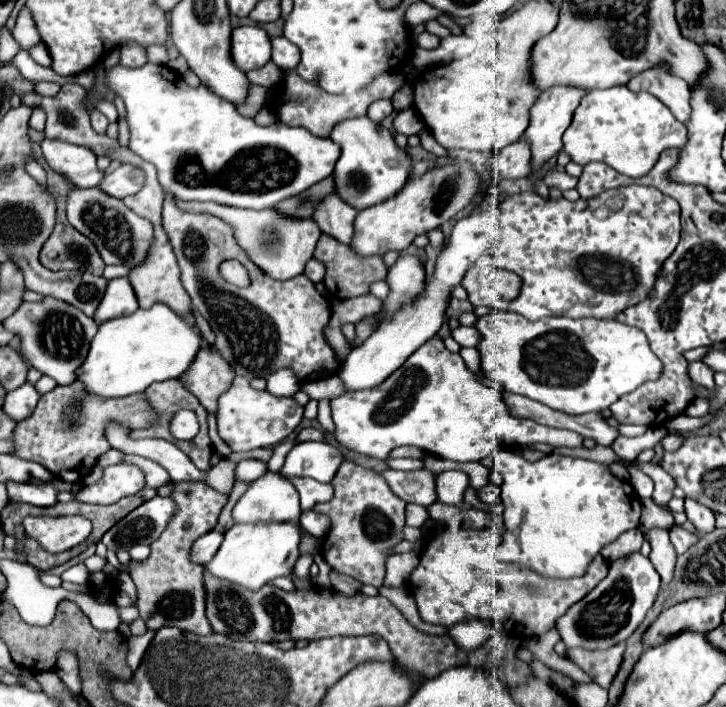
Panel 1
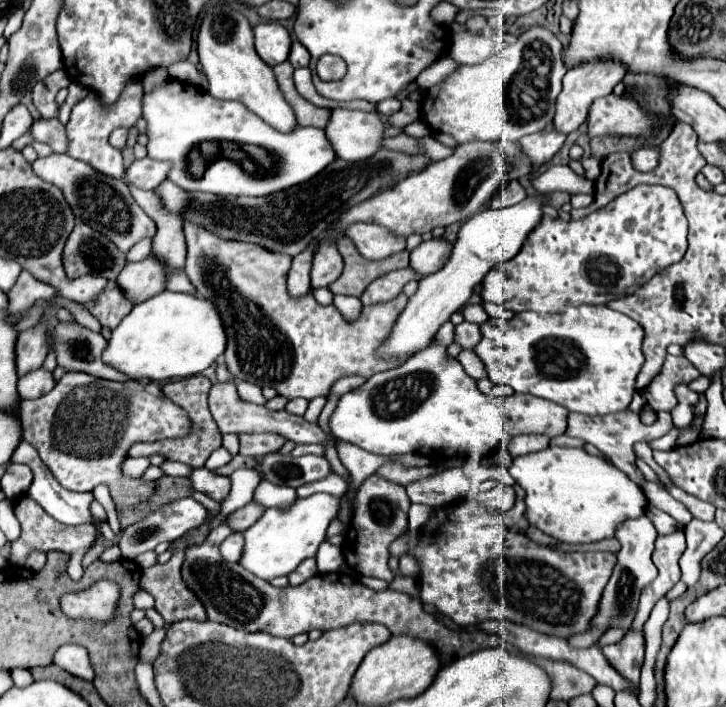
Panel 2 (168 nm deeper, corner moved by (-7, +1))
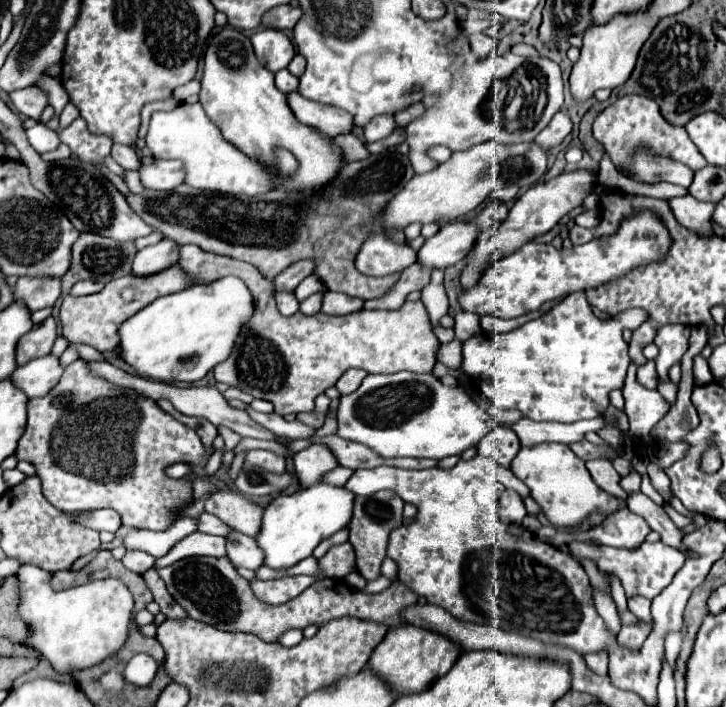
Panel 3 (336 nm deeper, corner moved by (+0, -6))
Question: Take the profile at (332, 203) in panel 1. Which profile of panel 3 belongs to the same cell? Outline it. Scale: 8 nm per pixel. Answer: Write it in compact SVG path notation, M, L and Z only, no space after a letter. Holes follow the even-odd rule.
M369 234L355 258L355 266L367 276L387 276L401 272L417 260L409 244L399 244L385 234Z

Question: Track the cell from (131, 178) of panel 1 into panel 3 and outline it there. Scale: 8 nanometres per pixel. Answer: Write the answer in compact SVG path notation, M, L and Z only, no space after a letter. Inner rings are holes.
M155 160L153 164L139 168L139 178L149 190L173 190L183 182L183 166L175 160Z

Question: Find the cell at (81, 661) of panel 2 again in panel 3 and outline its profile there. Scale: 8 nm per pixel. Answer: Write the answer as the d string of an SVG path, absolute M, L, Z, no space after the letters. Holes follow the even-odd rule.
M21 566L17 578L21 582L19 614L33 630L31 646L41 652L57 672L71 674L89 668L123 646L129 632L133 596L117 578L87 582L63 592L55 592L49 586L51 574L37 566Z

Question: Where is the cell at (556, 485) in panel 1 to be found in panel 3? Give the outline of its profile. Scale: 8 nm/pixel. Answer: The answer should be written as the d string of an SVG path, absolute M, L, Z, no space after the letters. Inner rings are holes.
M537 444L531 448L521 448L511 462L511 470L527 484L531 498L541 506L541 512L555 528L577 528L593 512L611 516L625 508L625 500L605 492L593 482L585 462L565 444Z

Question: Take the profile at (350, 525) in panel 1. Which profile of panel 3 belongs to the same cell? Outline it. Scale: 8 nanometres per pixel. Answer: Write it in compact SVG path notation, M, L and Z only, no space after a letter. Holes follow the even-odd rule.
M381 490L371 496L355 496L353 518L349 522L349 542L355 550L357 572L367 582L381 576L381 562L385 558L389 534L391 534L391 530L401 526L401 520L403 520L403 500L395 492Z

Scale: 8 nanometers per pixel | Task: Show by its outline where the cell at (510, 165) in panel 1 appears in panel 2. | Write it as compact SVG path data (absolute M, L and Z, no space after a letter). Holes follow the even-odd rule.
M548 125L546 129L520 139L520 145L524 147L524 153L534 165L542 165L554 157L554 153L564 145L564 141L566 135L556 131L554 125Z

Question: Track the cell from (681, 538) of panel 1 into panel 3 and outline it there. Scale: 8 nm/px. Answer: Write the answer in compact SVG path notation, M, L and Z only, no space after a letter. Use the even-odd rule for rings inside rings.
M669 632L669 638L665 638L665 656L671 666L675 664L679 648L681 648L681 632Z

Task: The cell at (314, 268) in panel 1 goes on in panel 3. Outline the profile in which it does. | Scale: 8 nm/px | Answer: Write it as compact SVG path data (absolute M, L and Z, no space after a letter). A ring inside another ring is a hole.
M311 274L309 278L305 278L305 280L297 286L295 296L297 296L297 300L299 300L299 302L303 302L307 296L317 294L317 292L325 292L325 286L323 286L323 282L321 282L315 274Z

